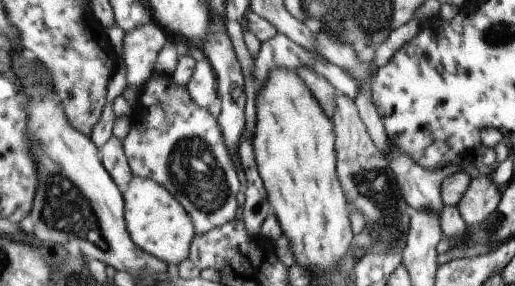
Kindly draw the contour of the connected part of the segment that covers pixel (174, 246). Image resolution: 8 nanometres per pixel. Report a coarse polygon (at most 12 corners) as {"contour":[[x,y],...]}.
{"contour":[[134,176],[124,198],[137,245],[172,268],[197,235],[163,184]]}

